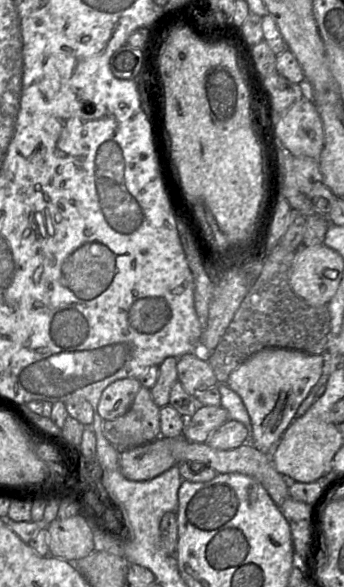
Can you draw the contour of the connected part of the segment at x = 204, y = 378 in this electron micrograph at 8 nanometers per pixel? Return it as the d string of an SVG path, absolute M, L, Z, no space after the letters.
M199 352L185 354L178 358L178 381L185 391L195 397L196 393L217 385L215 373L207 356Z

